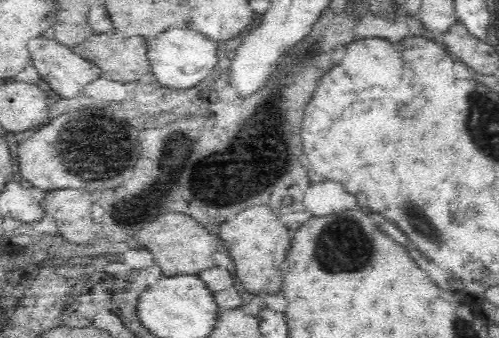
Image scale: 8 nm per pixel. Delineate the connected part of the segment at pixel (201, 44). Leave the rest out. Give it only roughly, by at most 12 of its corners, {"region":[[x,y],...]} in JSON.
{"region":[[173,28],[149,40],[163,86],[193,88],[217,66],[217,42]]}

